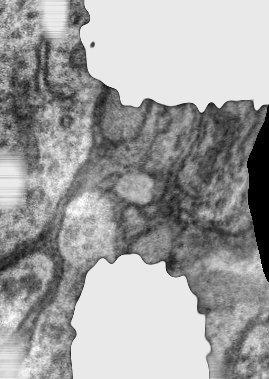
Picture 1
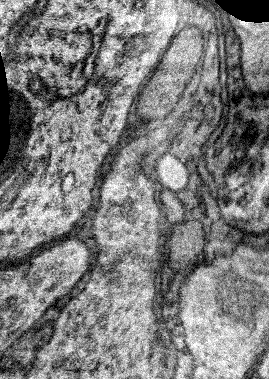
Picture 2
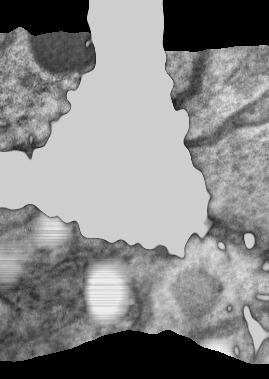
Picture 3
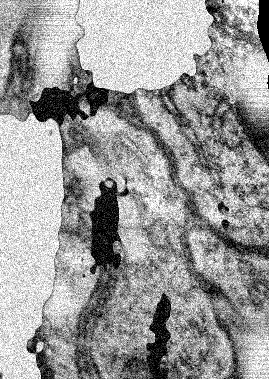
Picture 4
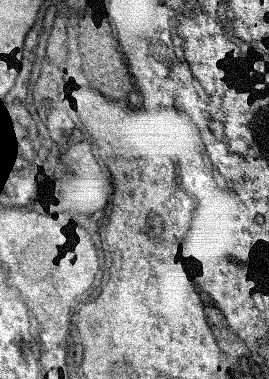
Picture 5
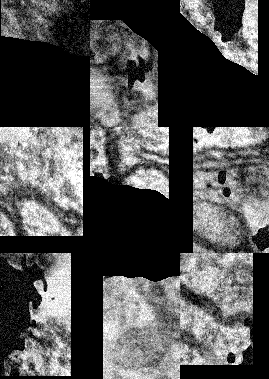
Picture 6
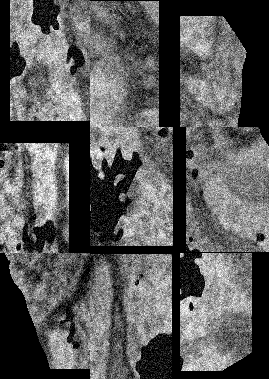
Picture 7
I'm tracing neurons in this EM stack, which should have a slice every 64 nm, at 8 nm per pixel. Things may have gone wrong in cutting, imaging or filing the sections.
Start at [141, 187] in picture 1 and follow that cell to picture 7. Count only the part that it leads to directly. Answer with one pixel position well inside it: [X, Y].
[153, 121]

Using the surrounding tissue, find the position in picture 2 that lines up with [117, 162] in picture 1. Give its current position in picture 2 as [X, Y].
[146, 141]

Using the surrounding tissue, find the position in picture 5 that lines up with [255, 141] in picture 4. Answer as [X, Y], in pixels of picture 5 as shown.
[262, 152]

